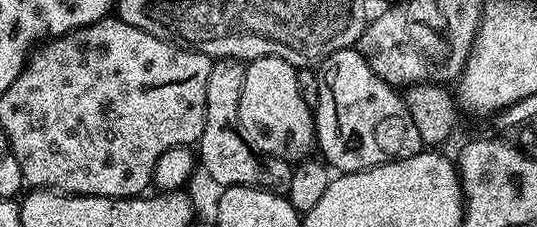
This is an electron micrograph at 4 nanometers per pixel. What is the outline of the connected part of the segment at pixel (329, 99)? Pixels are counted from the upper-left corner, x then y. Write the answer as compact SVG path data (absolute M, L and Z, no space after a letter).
M356 48L339 50L329 58L325 58L318 67L318 75L318 106L314 110L316 120L314 142L318 150L324 153L323 161L333 171L368 170L371 166L381 166L383 162L393 162L420 153L422 149L420 133L418 128L414 128L414 120L397 87L382 81Z

